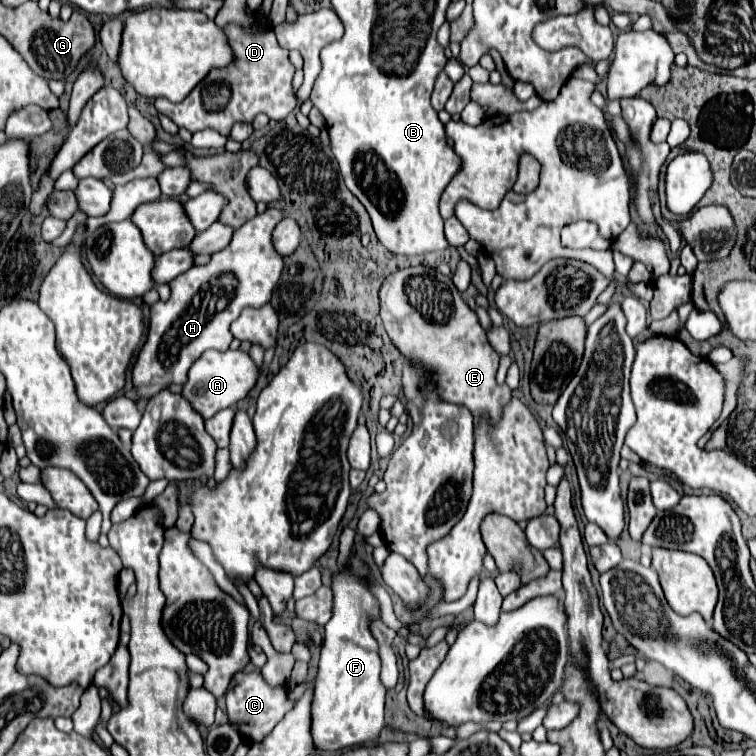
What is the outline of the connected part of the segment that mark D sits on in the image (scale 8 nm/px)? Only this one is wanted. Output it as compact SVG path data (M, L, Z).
M226 24L222 32L234 52L234 60L224 68L212 68L206 78L198 82L198 86L178 104L166 98L156 98L156 110L190 132L214 128L222 136L230 134L234 122L252 122L260 112L268 114L272 120L286 118L298 104L292 88L296 68L288 60L288 50L278 44L274 30L268 28L262 32L254 26L246 32L238 24Z

